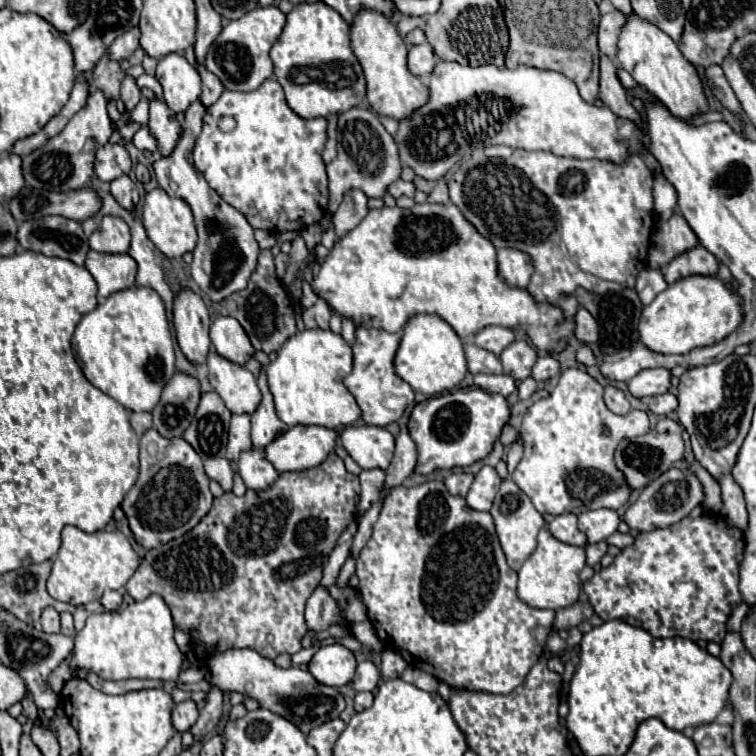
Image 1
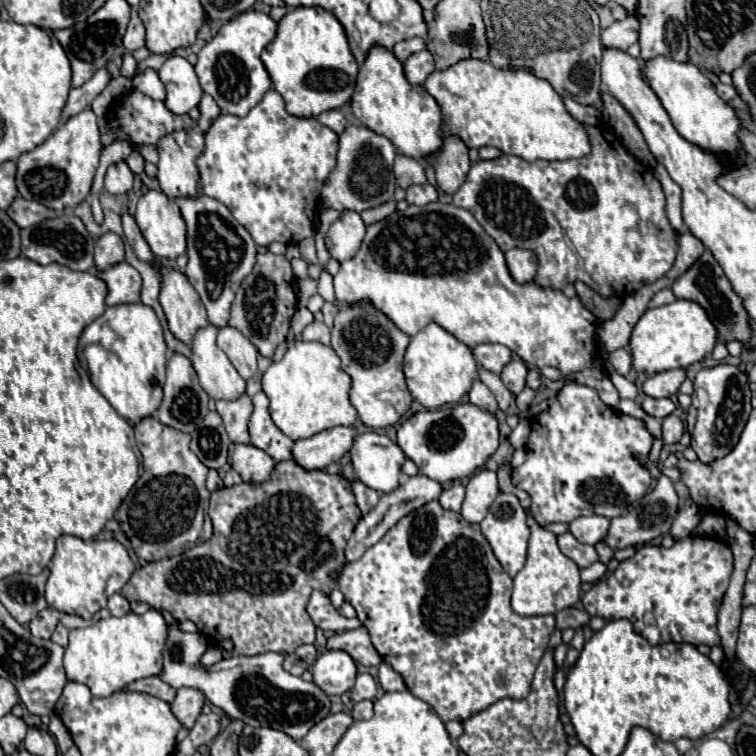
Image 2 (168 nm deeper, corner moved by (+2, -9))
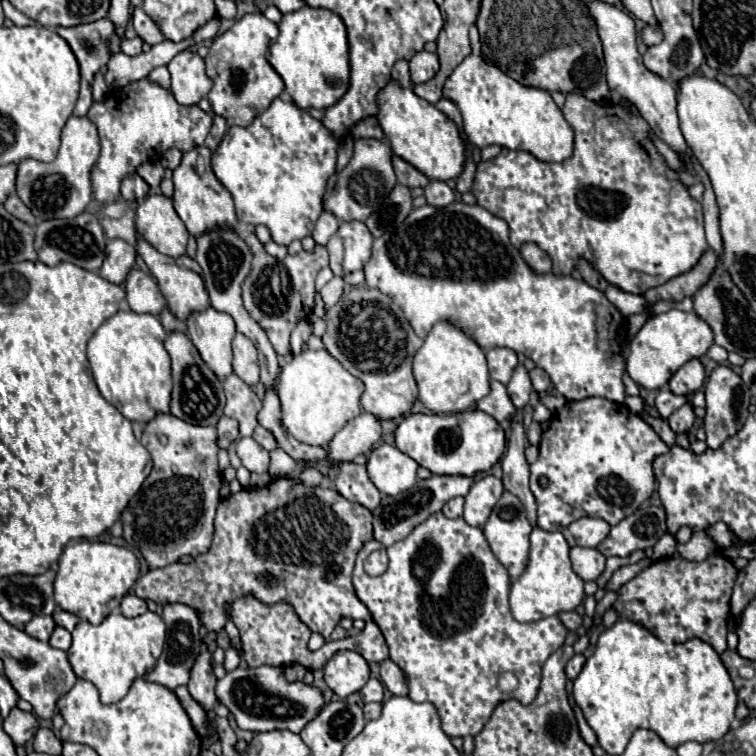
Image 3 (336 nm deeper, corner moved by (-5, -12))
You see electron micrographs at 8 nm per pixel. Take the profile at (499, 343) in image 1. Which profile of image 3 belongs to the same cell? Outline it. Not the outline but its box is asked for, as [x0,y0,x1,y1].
[486,348,518,384]

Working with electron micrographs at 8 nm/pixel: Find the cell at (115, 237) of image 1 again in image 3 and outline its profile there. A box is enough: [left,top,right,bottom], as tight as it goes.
[100,238,136,286]

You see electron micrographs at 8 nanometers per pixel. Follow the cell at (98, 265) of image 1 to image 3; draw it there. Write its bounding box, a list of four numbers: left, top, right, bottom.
[126,270,168,314]

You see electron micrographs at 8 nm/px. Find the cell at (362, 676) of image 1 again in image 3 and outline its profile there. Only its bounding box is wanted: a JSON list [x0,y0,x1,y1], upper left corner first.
[360,678,384,702]

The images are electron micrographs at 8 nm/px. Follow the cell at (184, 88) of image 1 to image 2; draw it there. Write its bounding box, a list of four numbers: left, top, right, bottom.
[159,55,203,115]

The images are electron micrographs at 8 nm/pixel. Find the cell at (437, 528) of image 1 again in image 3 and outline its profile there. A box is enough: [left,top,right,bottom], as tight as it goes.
[354,512,568,738]

